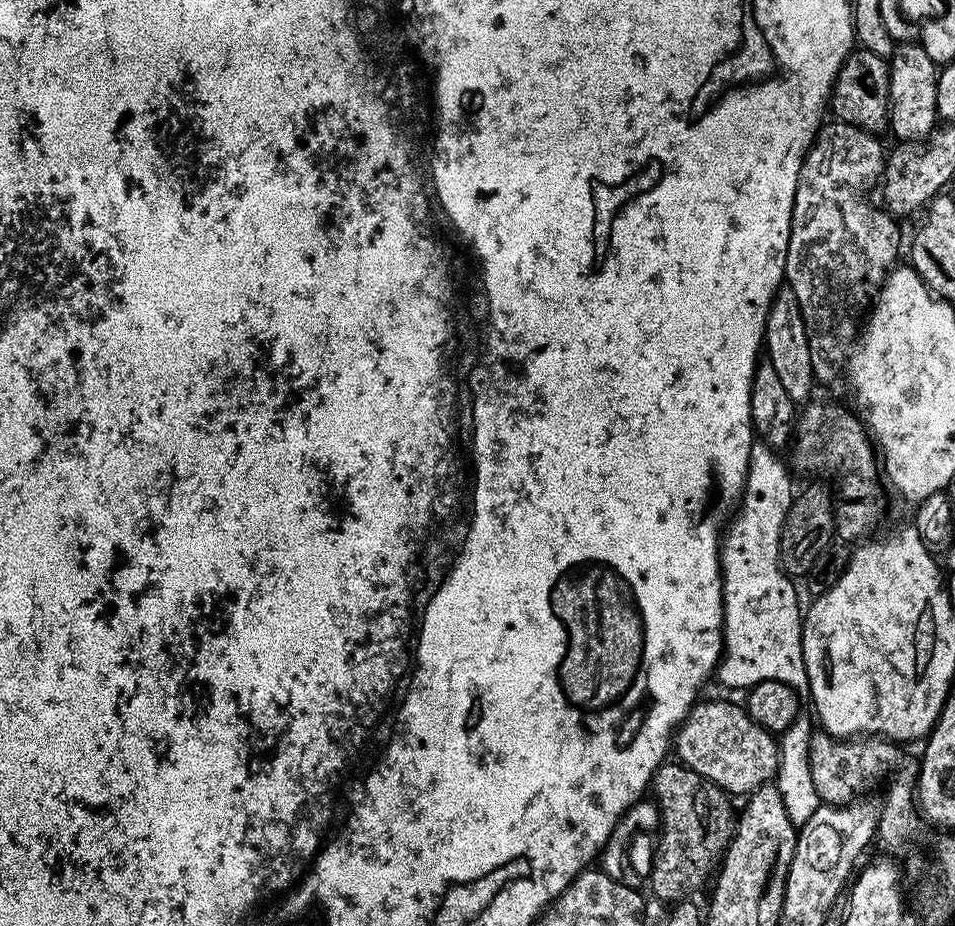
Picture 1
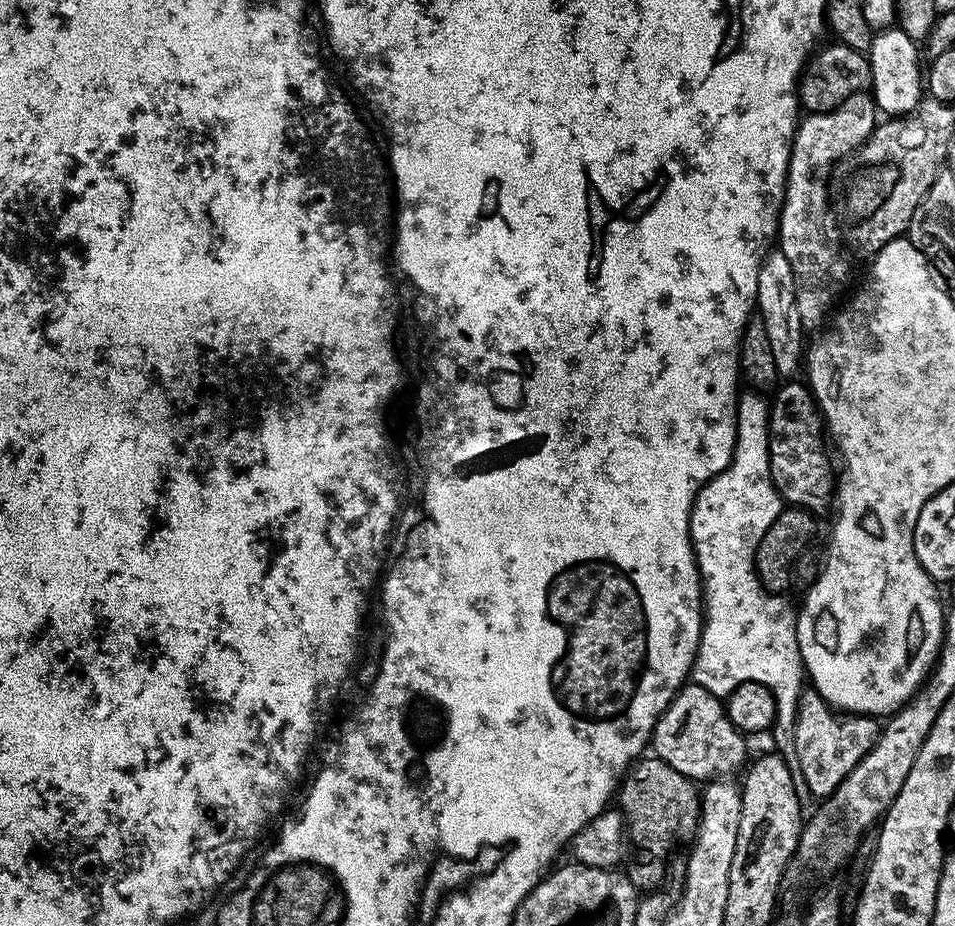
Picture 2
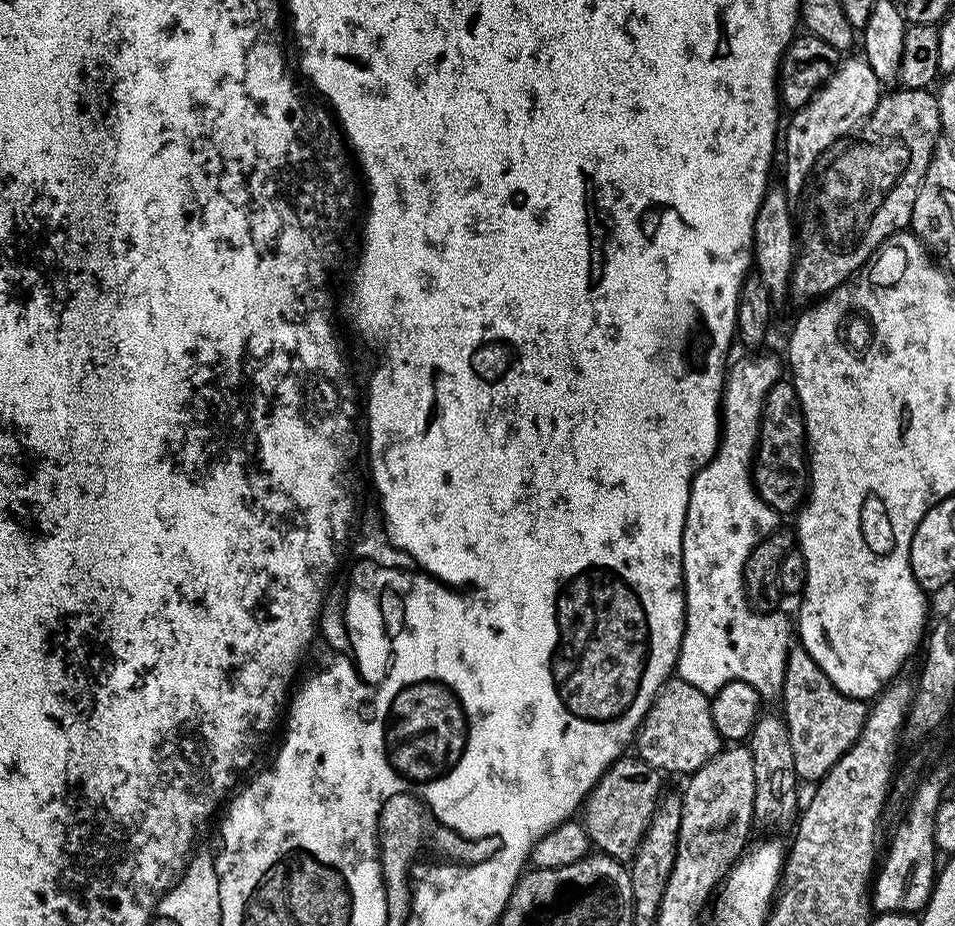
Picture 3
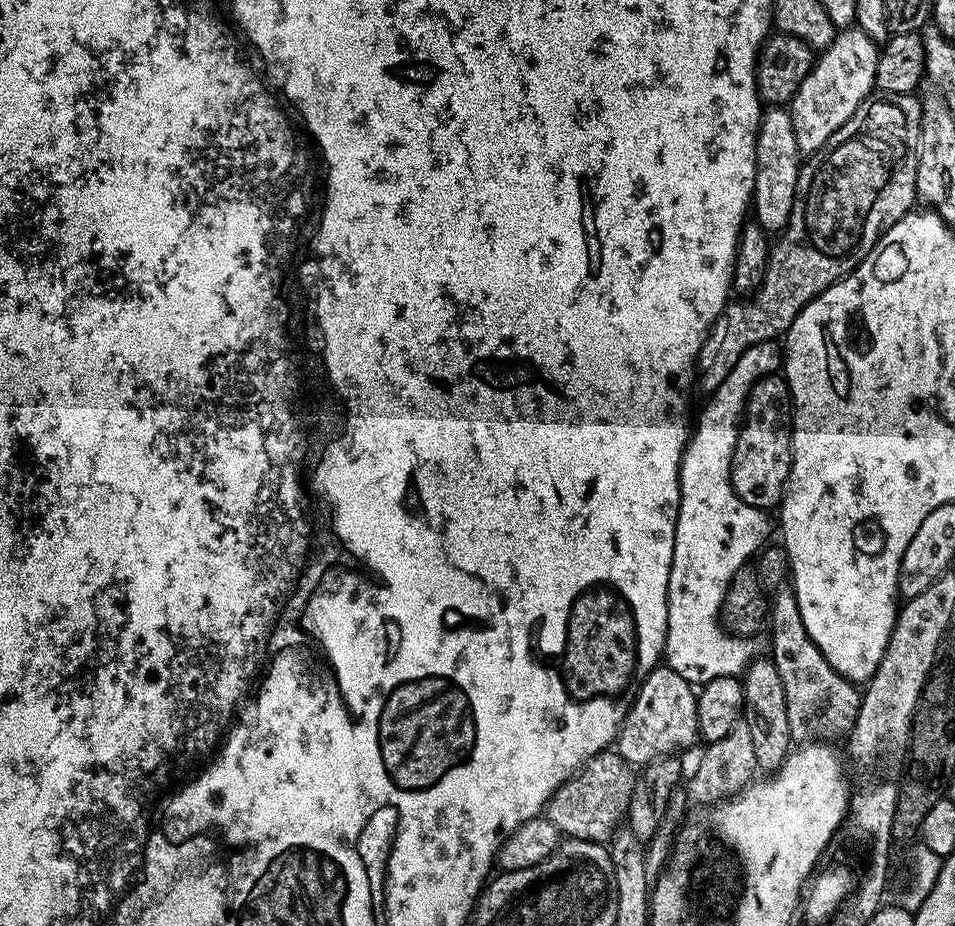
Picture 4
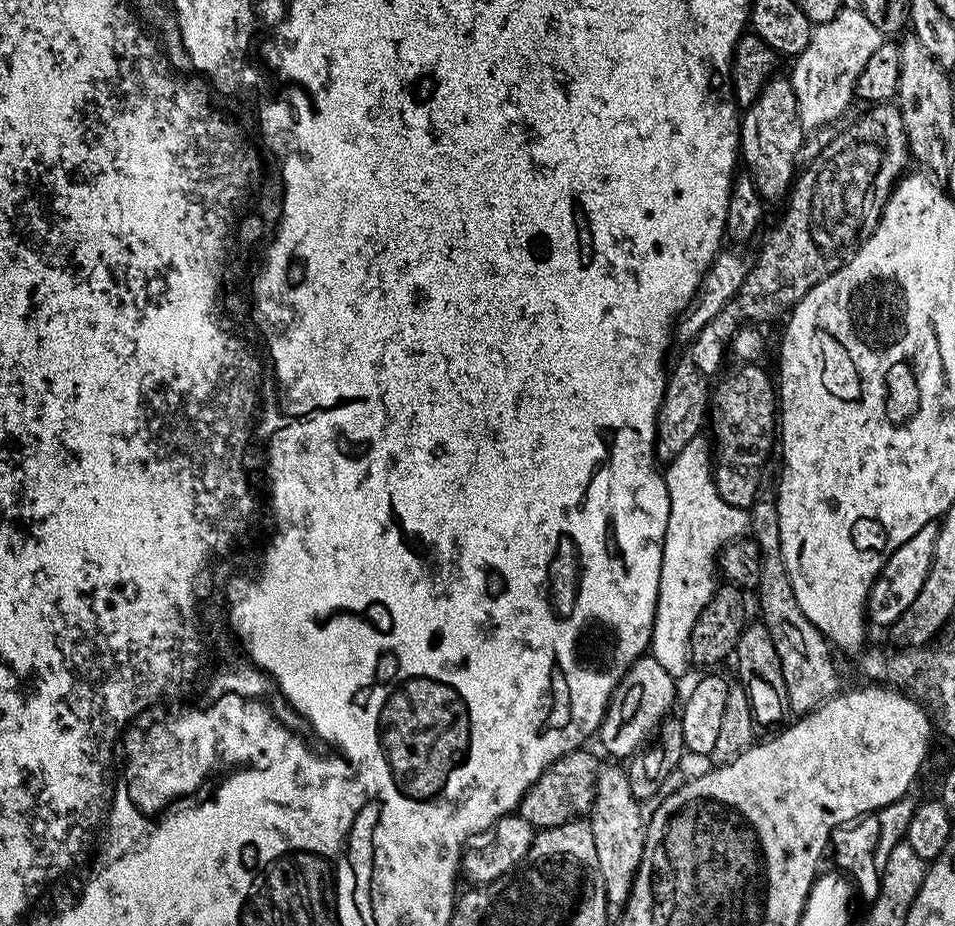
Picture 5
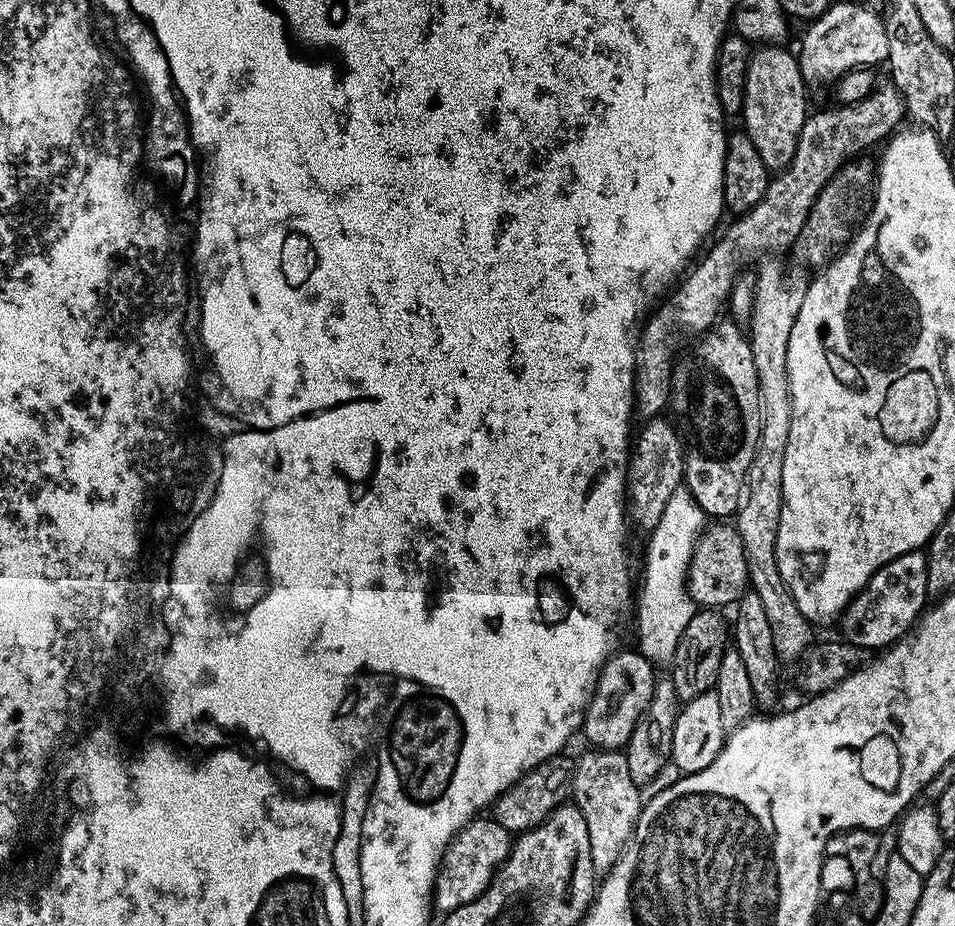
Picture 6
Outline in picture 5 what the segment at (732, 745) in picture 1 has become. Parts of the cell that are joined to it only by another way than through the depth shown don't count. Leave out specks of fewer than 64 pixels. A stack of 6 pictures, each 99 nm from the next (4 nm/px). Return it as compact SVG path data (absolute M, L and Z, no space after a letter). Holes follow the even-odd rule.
M645 654L636 660L624 675L624 680L620 683L608 713L604 715L604 720L600 723L598 741L600 740L601 746L612 756L624 756L623 758L635 756L649 743L650 737L659 729L660 725L669 719L671 712L668 711L676 704L676 684L678 684L677 677L666 674L666 670L662 670L662 666L658 666L658 662L652 655Z

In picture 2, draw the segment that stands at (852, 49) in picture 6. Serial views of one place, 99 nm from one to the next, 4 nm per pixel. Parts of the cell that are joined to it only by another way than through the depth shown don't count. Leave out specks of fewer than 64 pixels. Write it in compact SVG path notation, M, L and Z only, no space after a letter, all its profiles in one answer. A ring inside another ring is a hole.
M857 94L837 104L833 112L805 115L796 125L788 163L788 185L784 188L784 204L780 208L778 250L786 254L786 262L794 269L798 314L802 314L805 333L812 334L825 327L830 313L837 307L836 299L848 284L848 260L840 245L838 217L830 203L828 160L839 162L851 156L871 138L877 123L876 101L871 95Z

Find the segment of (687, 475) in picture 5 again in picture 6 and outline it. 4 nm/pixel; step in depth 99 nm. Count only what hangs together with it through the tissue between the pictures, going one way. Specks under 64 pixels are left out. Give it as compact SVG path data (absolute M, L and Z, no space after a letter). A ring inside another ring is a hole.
M681 486L670 496L666 507L662 510L662 517L658 518L658 526L650 530L652 536L648 540L648 557L644 560L644 581L639 581L638 595L634 600L634 621L636 620L636 632L640 635L638 651L648 660L657 665L667 665L676 655L676 647L690 622L690 618L698 610L695 600L688 594L688 567L694 554L694 546L698 542L701 532L706 527L706 517L693 499L687 487Z

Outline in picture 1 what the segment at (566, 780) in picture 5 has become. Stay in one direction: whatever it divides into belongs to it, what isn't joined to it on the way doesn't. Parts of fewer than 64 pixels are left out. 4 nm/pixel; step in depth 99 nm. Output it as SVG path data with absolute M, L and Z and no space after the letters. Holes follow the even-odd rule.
M679 762L661 764L652 778L650 792L655 799L656 807L660 810L660 841L656 844L656 857L652 860L652 892L658 899L672 902L681 895L680 891L692 894L688 892L698 891L708 879L713 879L724 853L728 850L728 843L732 841L732 836L736 832L738 812L737 809L732 809L733 801L729 793L723 792L717 784L702 778L702 774Z

